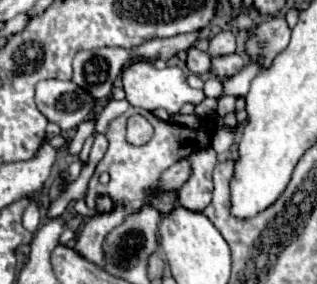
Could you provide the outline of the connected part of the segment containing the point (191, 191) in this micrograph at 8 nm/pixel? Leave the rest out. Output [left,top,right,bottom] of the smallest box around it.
[178,146,216,212]

